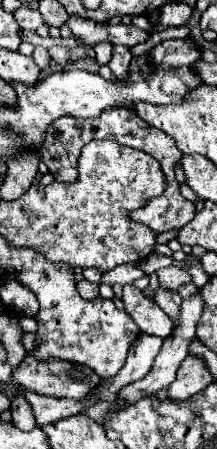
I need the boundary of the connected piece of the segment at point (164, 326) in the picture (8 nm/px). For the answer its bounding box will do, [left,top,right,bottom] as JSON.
[123,286,173,338]

